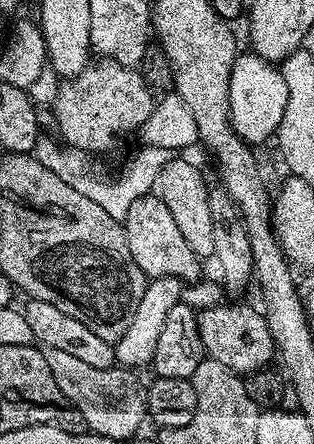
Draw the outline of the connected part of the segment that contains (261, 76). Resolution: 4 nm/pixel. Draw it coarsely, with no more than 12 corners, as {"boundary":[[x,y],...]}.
{"boundary":[[255,53],[233,62],[228,94],[236,134],[251,146],[280,126],[288,90]]}

